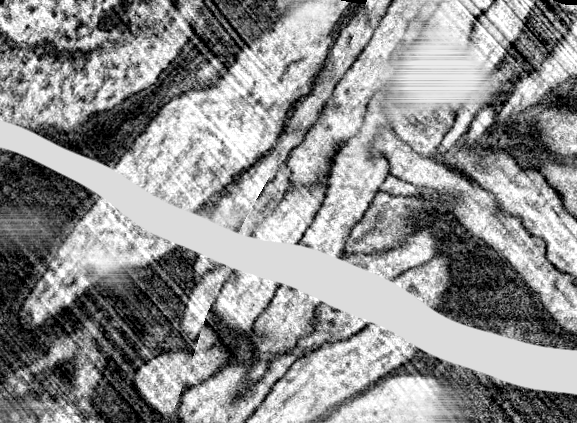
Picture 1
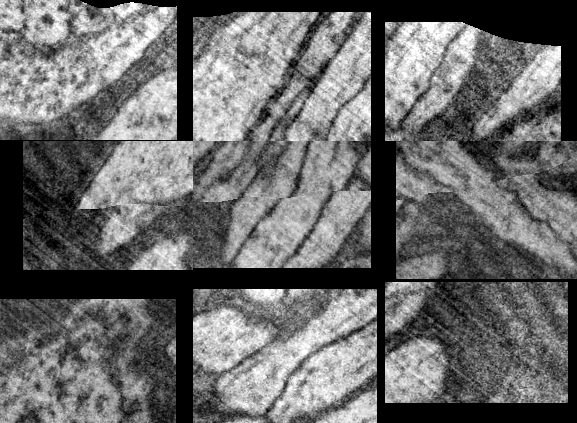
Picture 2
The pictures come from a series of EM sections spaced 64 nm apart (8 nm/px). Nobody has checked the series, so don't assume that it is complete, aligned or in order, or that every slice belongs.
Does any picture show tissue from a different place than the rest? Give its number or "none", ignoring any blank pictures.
none

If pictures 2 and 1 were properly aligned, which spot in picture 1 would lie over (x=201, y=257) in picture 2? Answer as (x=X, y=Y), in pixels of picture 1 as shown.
(x=175, y=316)

